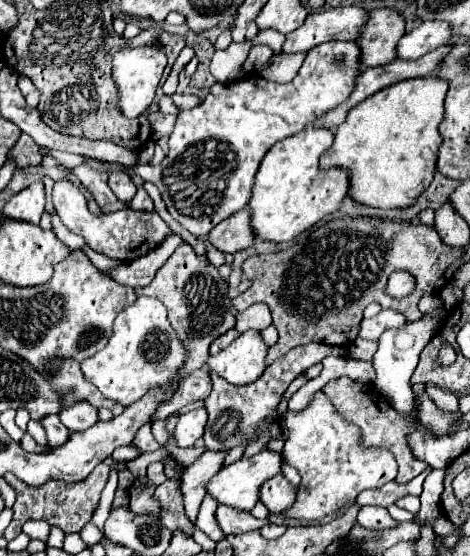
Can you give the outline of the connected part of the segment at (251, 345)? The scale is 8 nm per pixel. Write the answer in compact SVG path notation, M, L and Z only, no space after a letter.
M258 330L242 332L228 348L208 358L208 368L222 374L230 384L250 384L258 380L266 368L268 344Z

